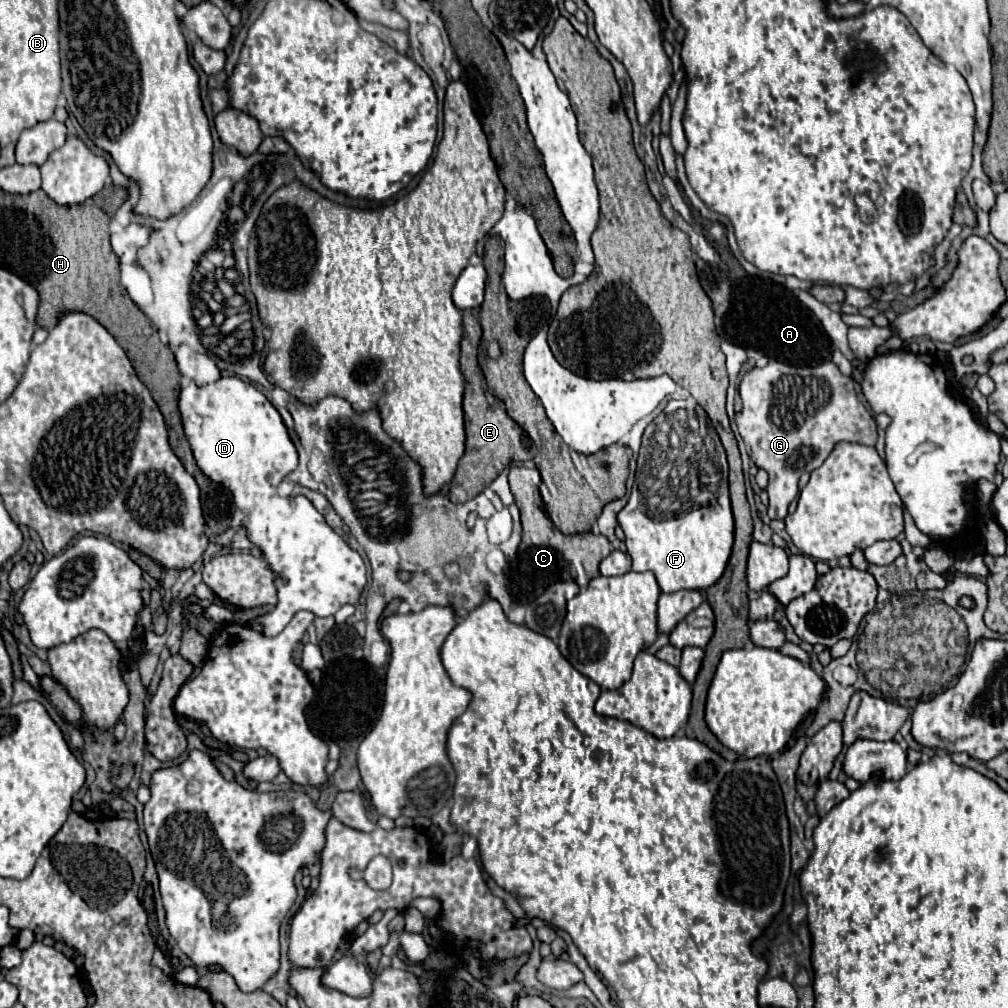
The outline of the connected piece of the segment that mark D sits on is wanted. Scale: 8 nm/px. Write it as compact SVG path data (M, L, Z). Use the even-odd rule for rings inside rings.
M222 376L208 386L194 382L182 386L180 414L200 470L234 494L236 506L244 512L248 538L264 552L270 568L288 580L288 584L276 580L280 602L278 608L260 618L264 634L280 634L298 610L334 616L344 604L356 606L366 586L362 556L326 524L324 516L306 497L301 495L301 501L290 507L290 500L276 494L278 484L296 470L298 454L270 400L238 376Z

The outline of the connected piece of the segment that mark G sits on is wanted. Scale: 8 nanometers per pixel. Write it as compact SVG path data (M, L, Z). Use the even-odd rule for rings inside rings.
M770 360L764 368L752 368L744 374L740 382L740 398L742 398L742 412L736 414L738 432L746 444L748 456L754 460L758 468L764 468L770 474L768 482L768 516L784 520L788 514L788 504L798 494L798 478L802 472L816 470L826 456L834 450L838 442L856 442L864 446L876 444L876 422L858 400L854 390L854 380L844 376L834 362L824 362L820 366L790 366L778 360Z

